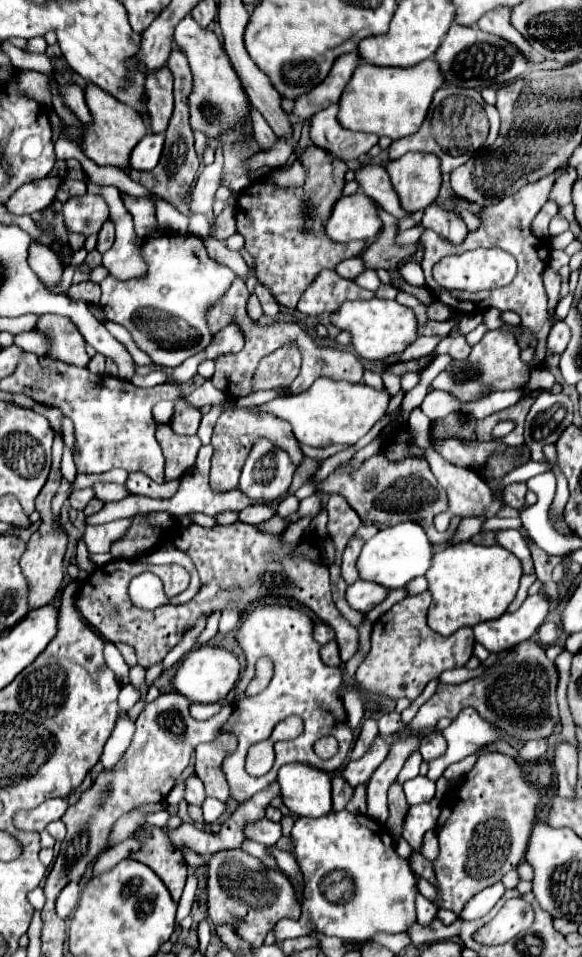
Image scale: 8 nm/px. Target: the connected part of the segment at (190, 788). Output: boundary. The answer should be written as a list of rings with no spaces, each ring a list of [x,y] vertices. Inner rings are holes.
[[[187,777],[187,789],[185,789],[185,801],[189,805],[197,805],[201,807],[203,801],[205,801],[205,789],[203,789],[203,783],[199,779],[193,779],[193,777]]]

